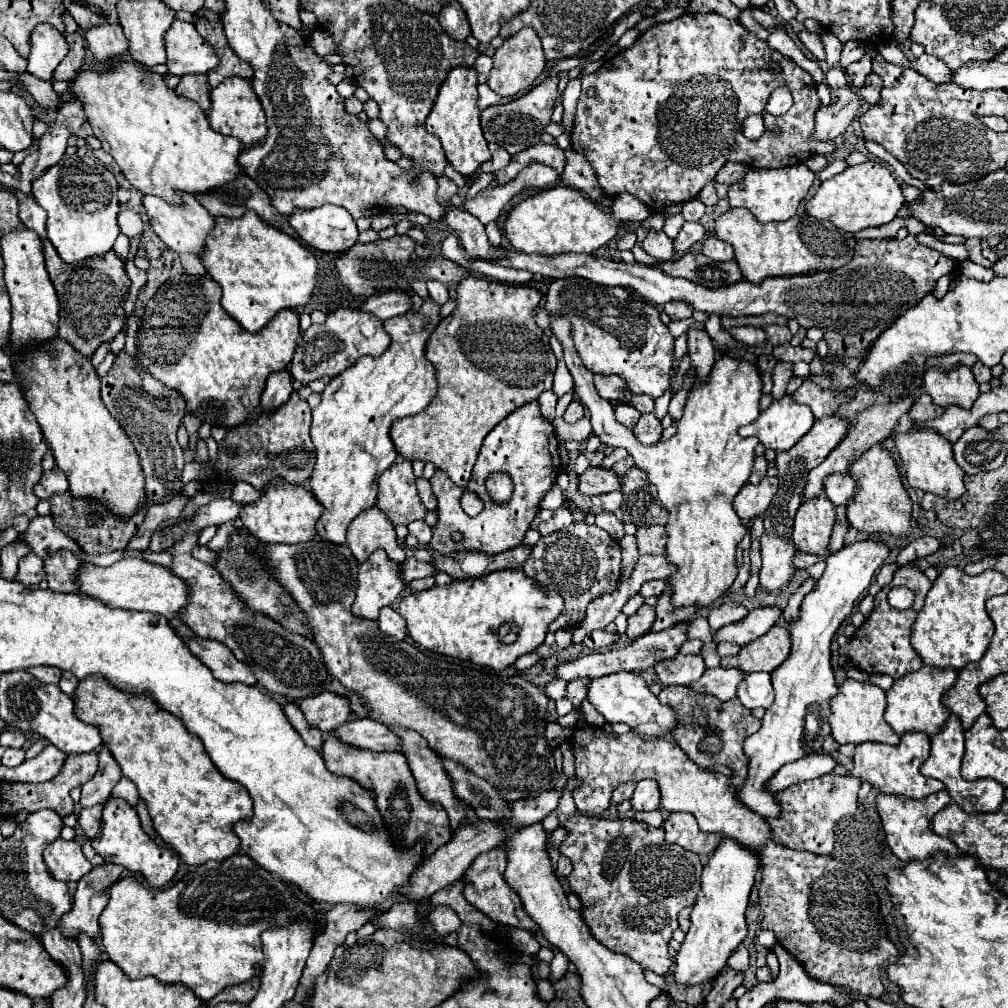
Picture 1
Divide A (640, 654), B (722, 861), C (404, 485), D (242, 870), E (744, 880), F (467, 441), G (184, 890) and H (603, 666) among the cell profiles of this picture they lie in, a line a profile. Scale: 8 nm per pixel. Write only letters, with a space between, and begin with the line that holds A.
A H
B E
C
D G
F

